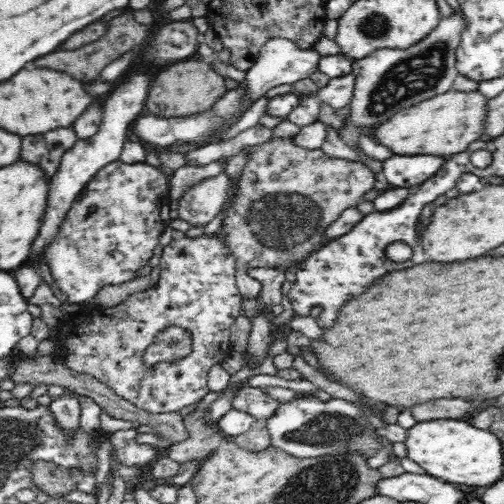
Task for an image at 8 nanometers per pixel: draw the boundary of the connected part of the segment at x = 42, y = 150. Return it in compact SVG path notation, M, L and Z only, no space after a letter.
M72 126L55 128L42 135L24 136L22 137L20 159L38 163L40 167L44 168L46 175L52 177L58 172L64 153L70 150L78 139Z

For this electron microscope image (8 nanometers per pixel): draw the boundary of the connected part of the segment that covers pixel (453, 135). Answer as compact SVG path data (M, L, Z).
M451 89L394 114L389 120L373 128L369 134L378 144L385 146L396 156L449 157L466 151L470 144L477 144L482 136L486 108L488 99L482 97L477 90L459 92Z

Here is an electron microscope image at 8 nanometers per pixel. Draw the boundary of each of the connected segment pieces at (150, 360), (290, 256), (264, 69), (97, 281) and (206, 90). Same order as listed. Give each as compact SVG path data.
M180 326L166 328L156 336L156 342L142 354L144 363L151 367L162 361L171 361L178 357L184 357L191 352L191 340L189 332Z
M272 137L265 144L244 148L242 151L250 151L252 158L248 160L244 168L238 194L233 194L231 187L228 190L229 200L234 201L234 204L221 230L235 258L237 270L235 279L240 295L243 298L252 299L259 296L261 284L248 276L247 269L296 267L308 258L310 253L328 242L323 236L326 226L333 223L343 210L352 206L356 207L356 204L360 202L360 196L373 188L376 174L373 174L363 163L346 159L330 159L321 150L304 150L294 146L288 138Z
M275 37L270 40L257 56L254 66L247 70L247 77L244 83L248 85L251 102L256 102L260 96L264 96L267 90L280 86L280 84L294 84L298 80L308 78L310 74L318 71L321 55L318 50L298 49L290 40L281 37Z
M118 159L98 170L72 201L45 253L57 286L66 293L70 303L86 306L97 295L99 288L119 285L138 277L136 271L154 256L153 250L159 244L160 235L172 220L169 215L169 183L164 171L169 174L173 171L161 168L163 171L145 162L128 164Z
M198 56L186 62L173 62L173 65L169 64L166 70L154 76L145 103L144 114L170 119L206 112L212 108L216 99L227 91L222 78L223 76L210 69L206 60Z

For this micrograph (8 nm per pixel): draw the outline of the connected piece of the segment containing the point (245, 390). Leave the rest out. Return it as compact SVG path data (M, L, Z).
M242 387L231 396L232 409L240 410L258 419L267 419L279 404L280 402L266 396L258 387Z

